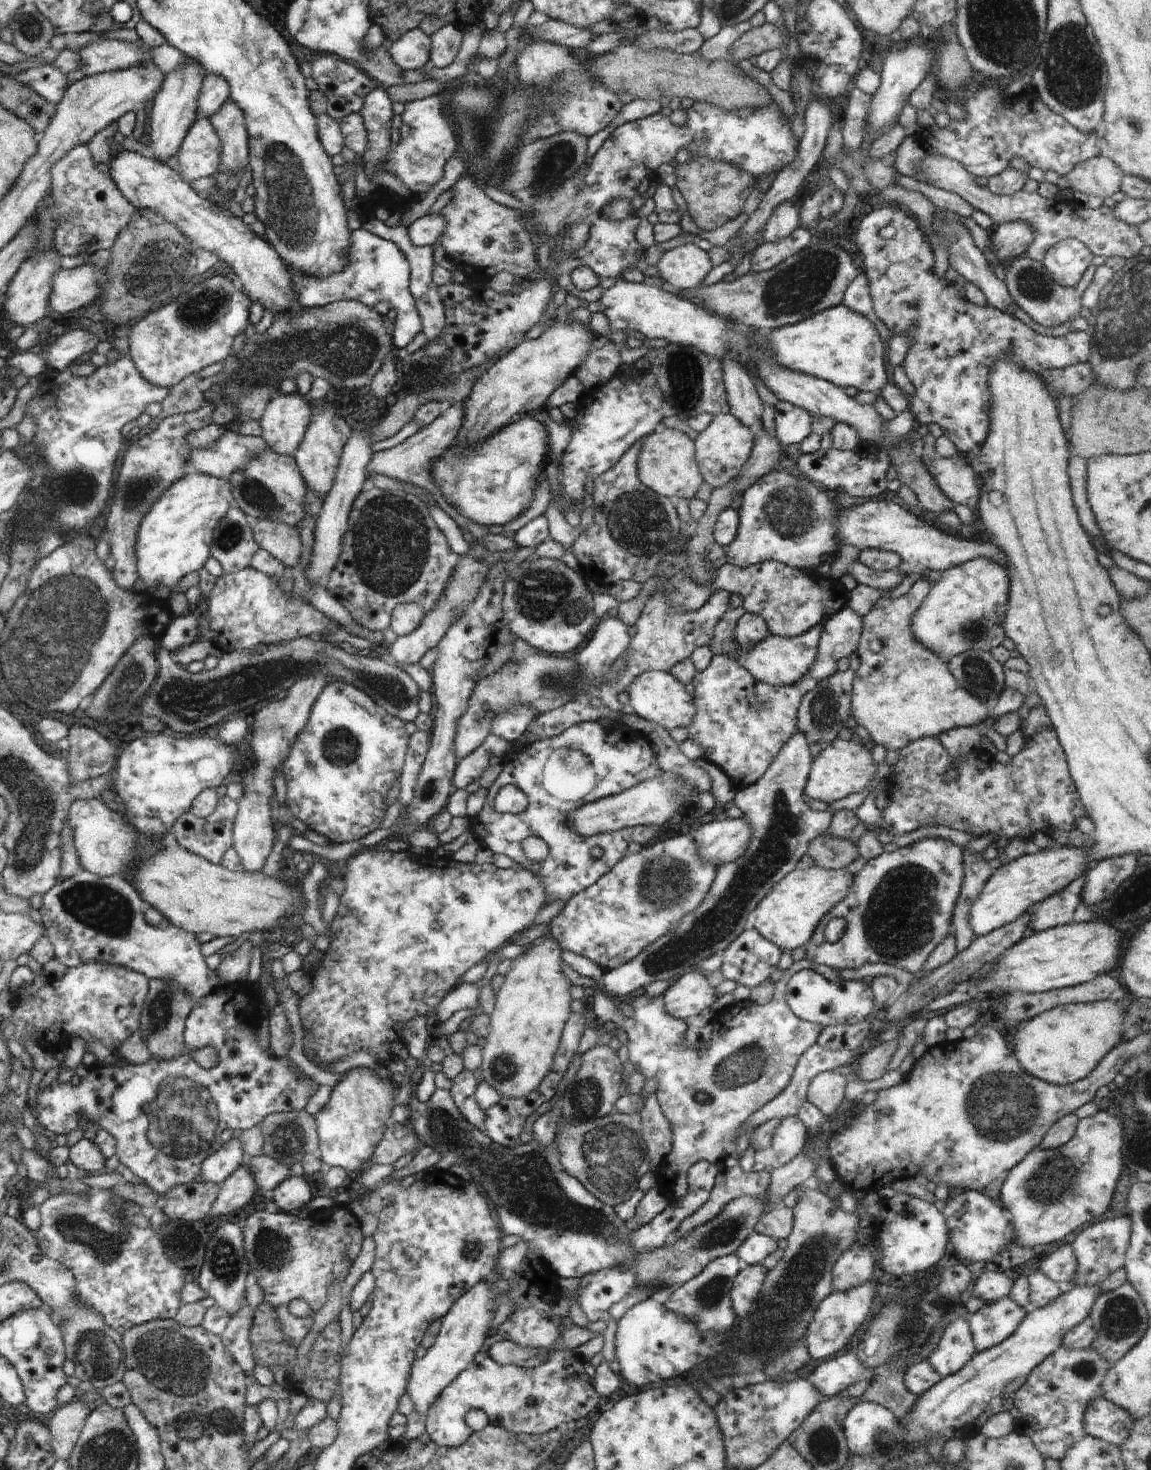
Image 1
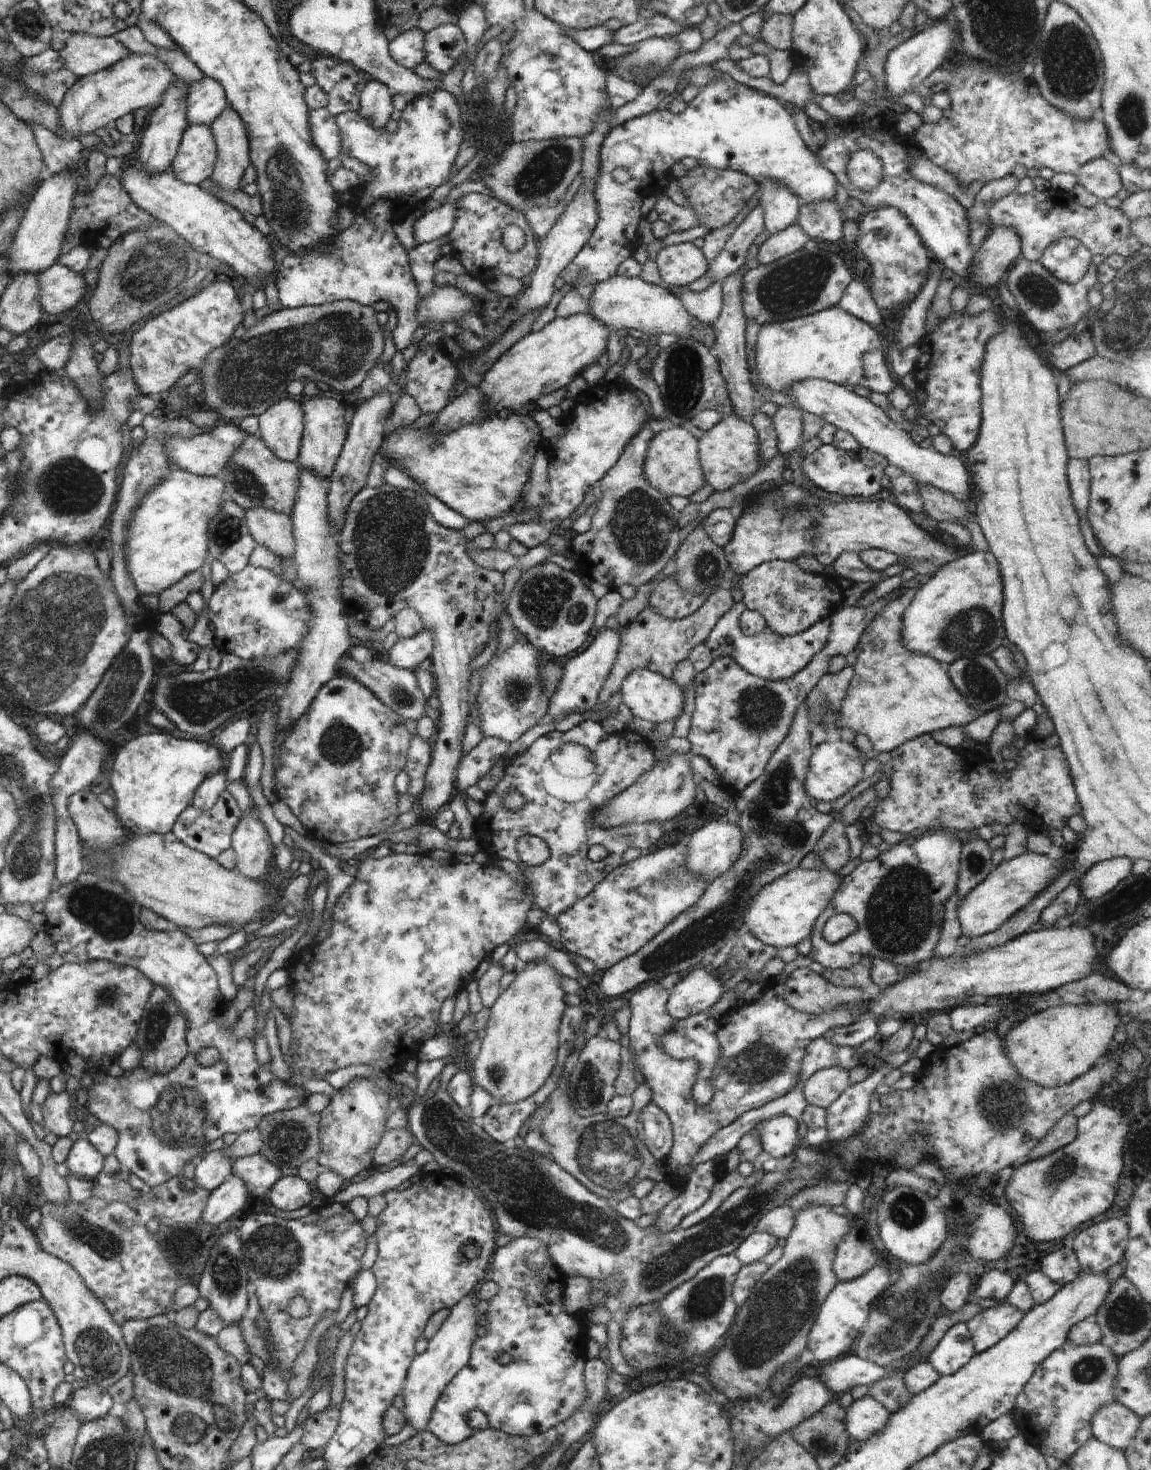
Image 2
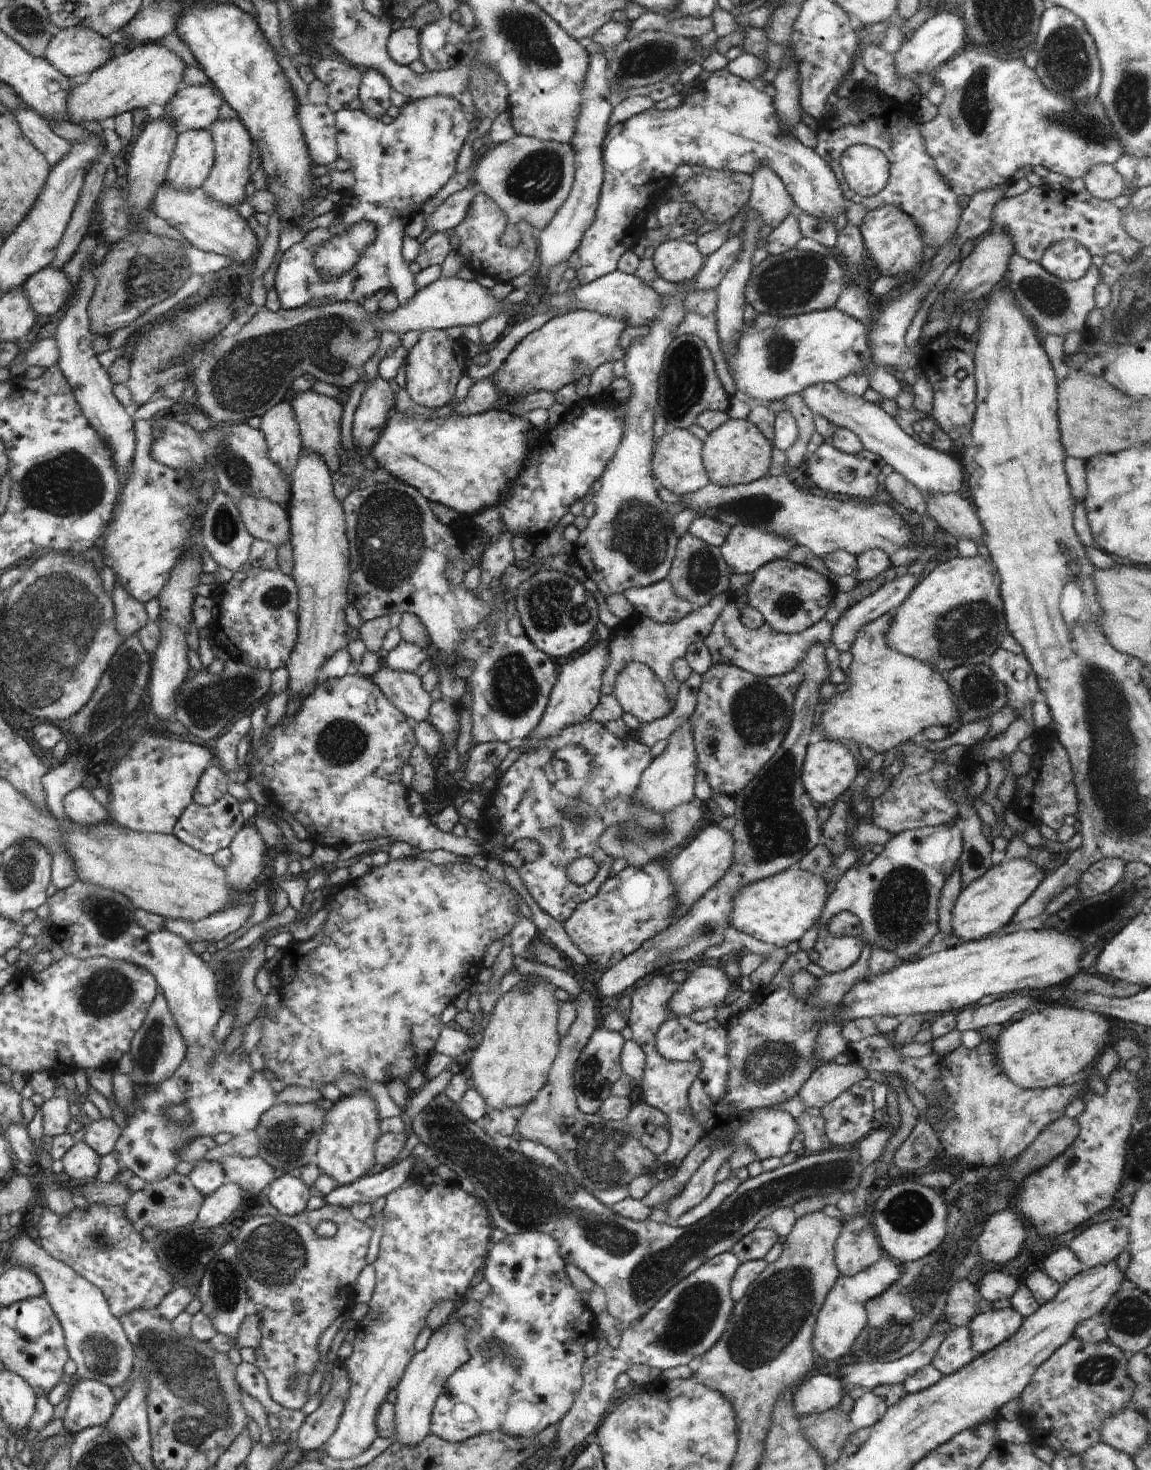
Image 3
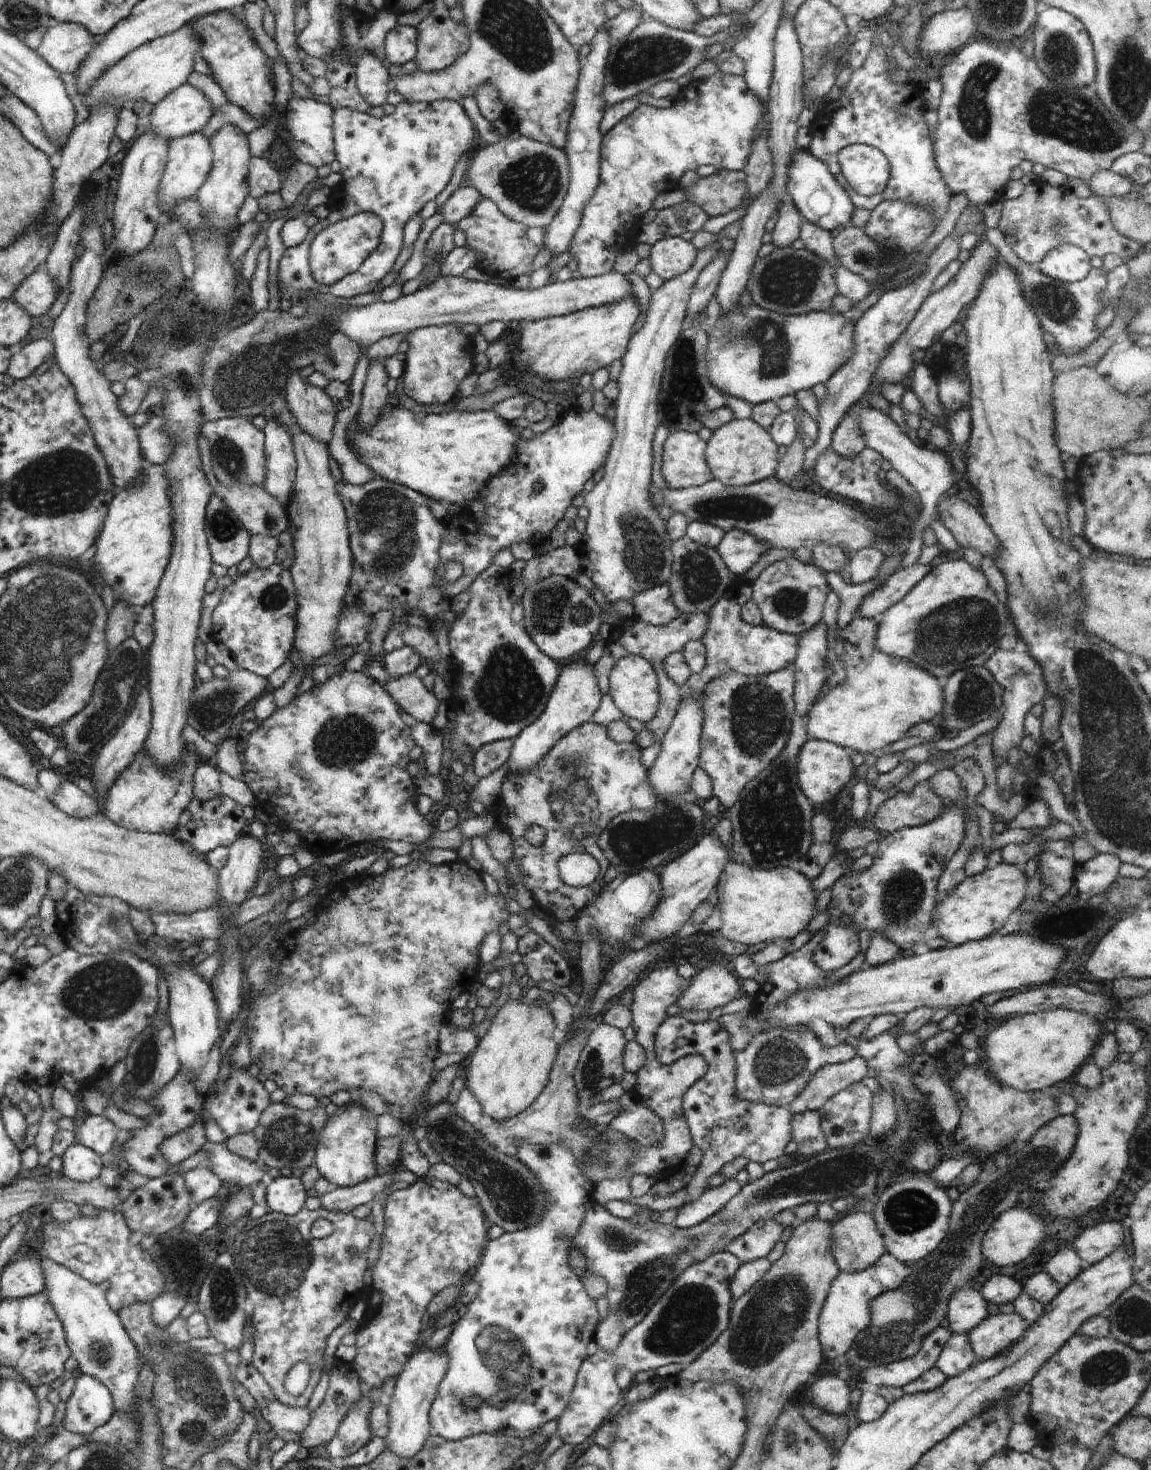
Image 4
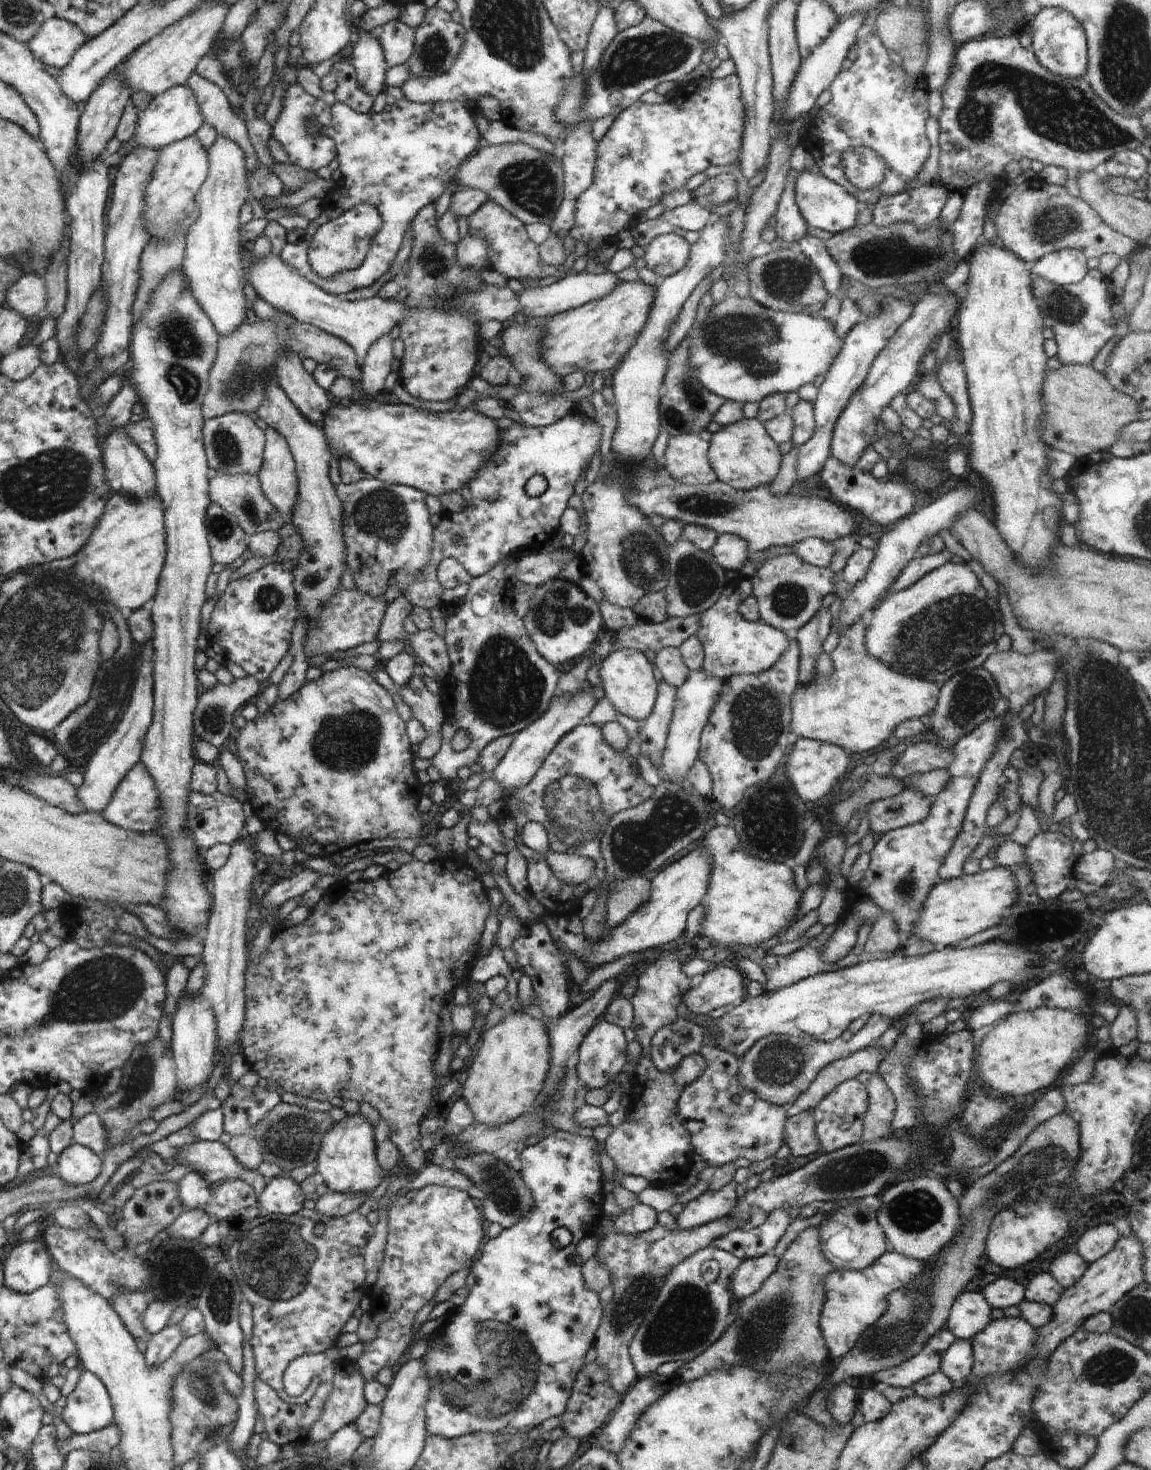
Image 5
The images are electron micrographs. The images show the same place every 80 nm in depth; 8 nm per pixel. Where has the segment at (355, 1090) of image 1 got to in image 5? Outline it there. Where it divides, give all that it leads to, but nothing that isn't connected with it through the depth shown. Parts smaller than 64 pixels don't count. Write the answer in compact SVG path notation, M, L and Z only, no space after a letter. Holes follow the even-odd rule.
M348 1114L344 1120L335 1122L334 1126L324 1134L322 1146L318 1152L318 1158L314 1164L307 1164L293 1169L290 1173L282 1170L276 1164L264 1161L258 1171L260 1175L268 1179L290 1176L298 1184L304 1182L308 1176L317 1171L326 1186L338 1194L371 1194L382 1183L383 1169L376 1159L377 1143L374 1139L375 1126L373 1126L362 1114Z

